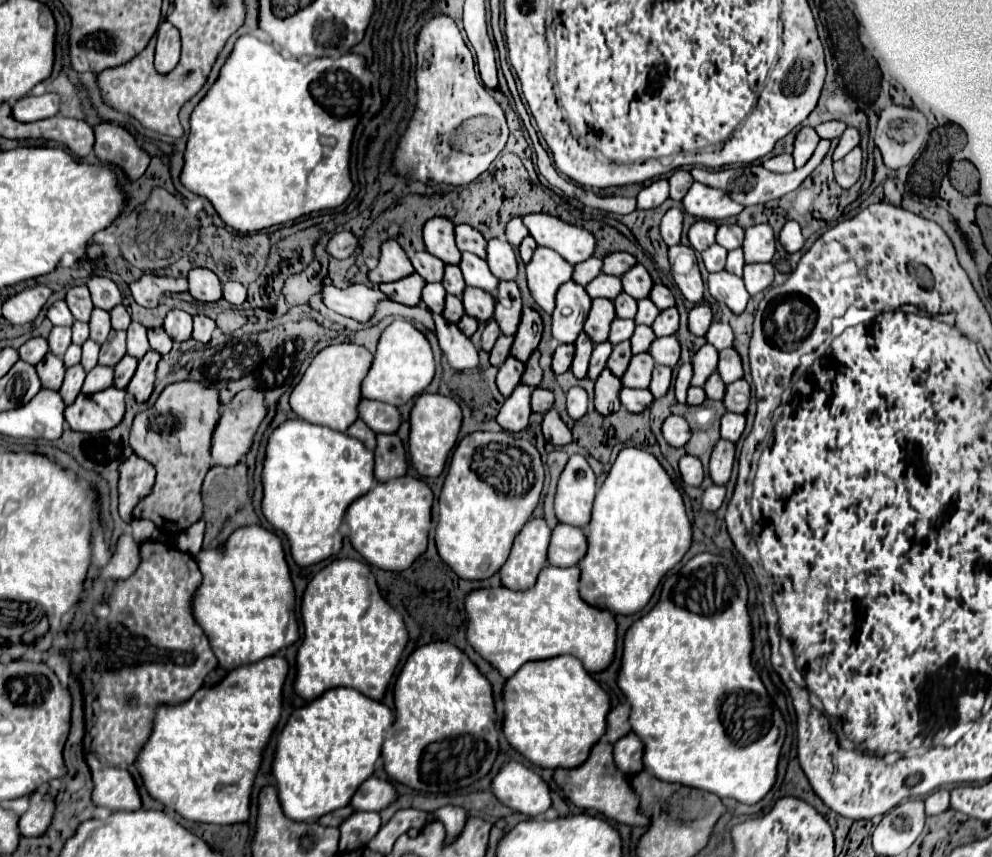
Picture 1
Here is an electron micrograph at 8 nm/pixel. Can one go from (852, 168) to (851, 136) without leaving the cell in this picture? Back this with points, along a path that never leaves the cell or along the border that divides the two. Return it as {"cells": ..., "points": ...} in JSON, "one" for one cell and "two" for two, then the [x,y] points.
{"cells":"two","points":[[833,162],[843,159],[848,153],[850,153],[850,151],[852,151],[852,149],[854,149],[854,147],[859,146]]}

